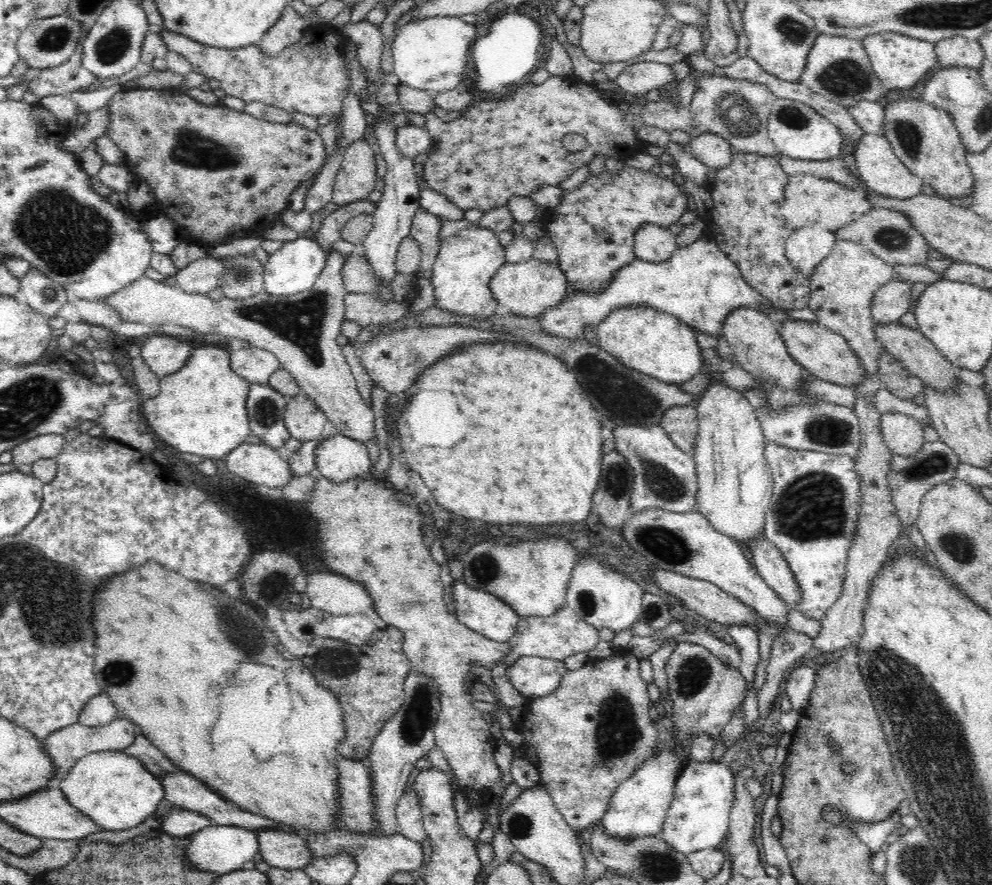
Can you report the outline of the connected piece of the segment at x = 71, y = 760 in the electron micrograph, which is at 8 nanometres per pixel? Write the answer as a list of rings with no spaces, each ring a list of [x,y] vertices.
[[[116,717],[116,720],[104,726],[88,727],[80,723],[71,724],[59,731],[52,732],[51,735],[44,738],[41,744],[43,750],[50,755],[54,767],[56,767],[54,778],[59,781],[66,776],[79,758],[95,752],[124,750],[124,748],[134,744],[138,732],[141,732],[141,728],[137,724],[134,724],[131,720]]]

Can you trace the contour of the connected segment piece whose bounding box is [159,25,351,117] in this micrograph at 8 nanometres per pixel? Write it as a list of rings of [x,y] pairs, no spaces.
[[[328,25],[308,28],[301,41],[283,48],[274,56],[264,55],[257,44],[229,49],[209,47],[166,29],[159,35],[169,51],[178,52],[191,62],[194,72],[219,80],[227,95],[241,98],[245,103],[258,101],[290,113],[332,117],[340,114],[344,98],[350,92],[351,78],[343,51],[346,36]]]

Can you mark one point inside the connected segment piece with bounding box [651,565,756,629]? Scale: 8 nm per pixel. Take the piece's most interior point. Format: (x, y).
(707, 599)

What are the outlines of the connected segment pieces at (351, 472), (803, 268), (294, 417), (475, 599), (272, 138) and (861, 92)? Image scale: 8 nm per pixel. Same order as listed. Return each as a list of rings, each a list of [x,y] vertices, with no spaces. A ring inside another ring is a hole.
[[[338,434],[321,440],[314,454],[317,474],[335,483],[368,477],[373,466],[364,444]]]
[[[816,225],[797,228],[785,242],[785,255],[792,267],[811,278],[812,271],[824,260],[836,237],[833,232]]]
[[[300,393],[288,398],[283,416],[290,437],[302,443],[310,440],[321,440],[327,416],[312,398]]]
[[[462,581],[453,584],[457,619],[489,640],[508,643],[515,635],[520,615],[498,597]]]
[[[177,88],[162,89],[131,89],[130,91],[117,92],[108,102],[108,128],[106,135],[110,137],[116,146],[124,153],[127,166],[135,173],[148,187],[152,187],[152,194],[156,197],[156,202],[160,210],[165,215],[172,217],[172,222],[176,223],[178,230],[182,232],[184,238],[200,241],[206,244],[207,249],[211,249],[220,243],[227,243],[232,239],[256,237],[262,234],[263,230],[279,218],[279,214],[290,203],[290,194],[305,180],[312,177],[327,161],[326,146],[324,141],[316,131],[304,128],[294,122],[280,124],[260,120],[247,112],[238,112],[226,107],[205,105],[192,98],[190,95],[181,92]]]
[[[820,33],[808,53],[806,68],[799,80],[812,92],[845,107],[854,106],[862,100],[882,101],[883,82],[874,72],[863,41],[860,40]]]

